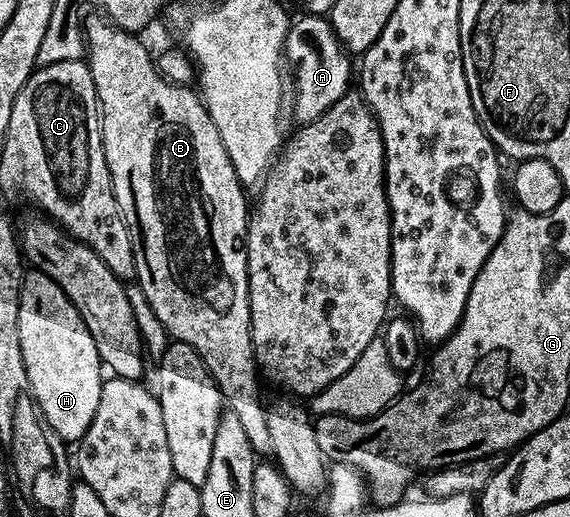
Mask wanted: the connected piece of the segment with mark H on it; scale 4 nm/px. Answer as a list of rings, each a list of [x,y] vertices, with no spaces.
[[[30,269],[22,278],[17,331],[23,364],[27,364],[27,380],[31,380],[45,426],[55,428],[66,444],[80,442],[95,416],[95,408],[99,408],[103,363],[87,324],[83,324],[75,304],[67,300],[67,292],[51,276]]]

